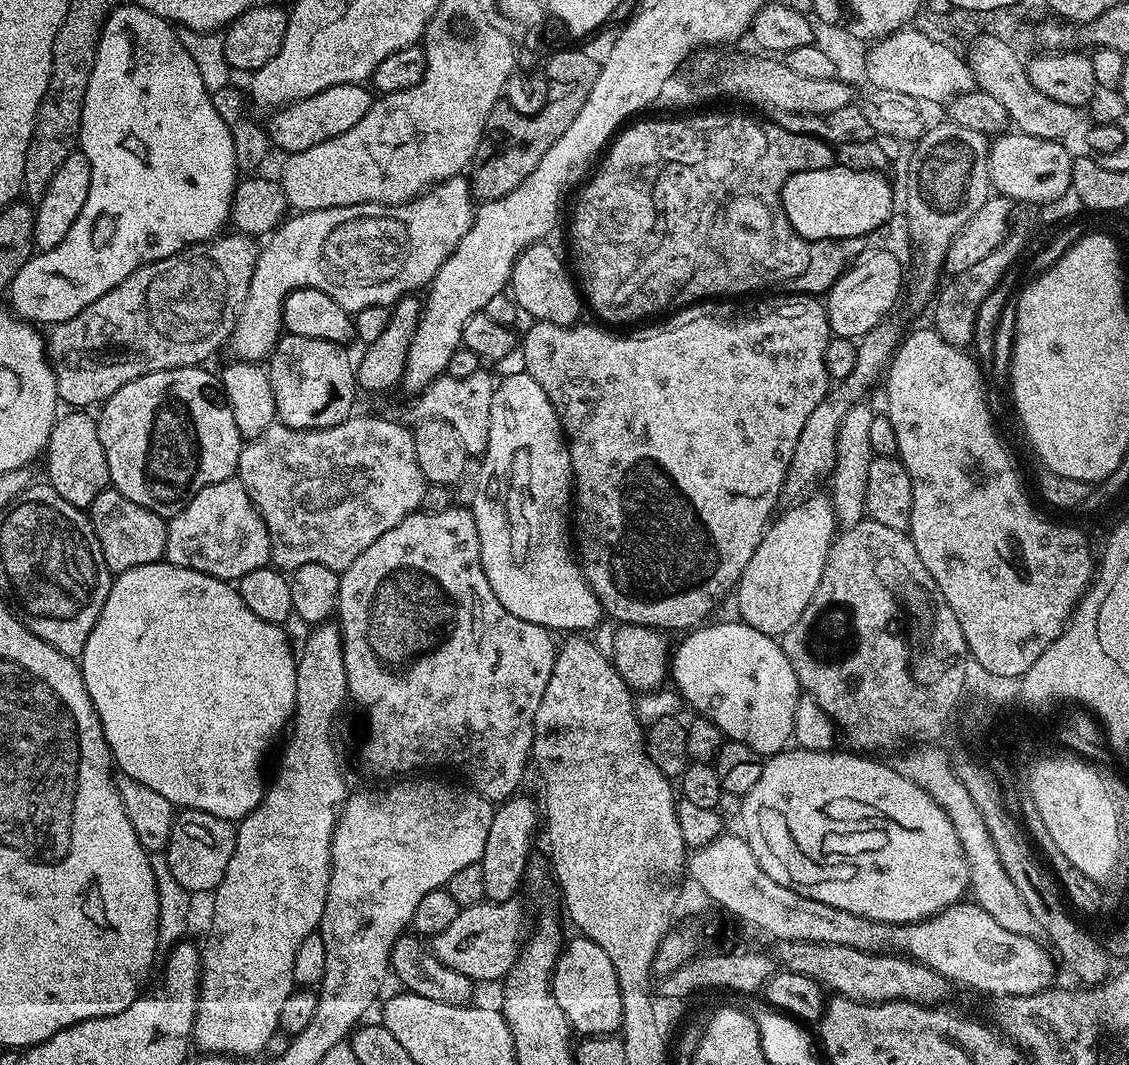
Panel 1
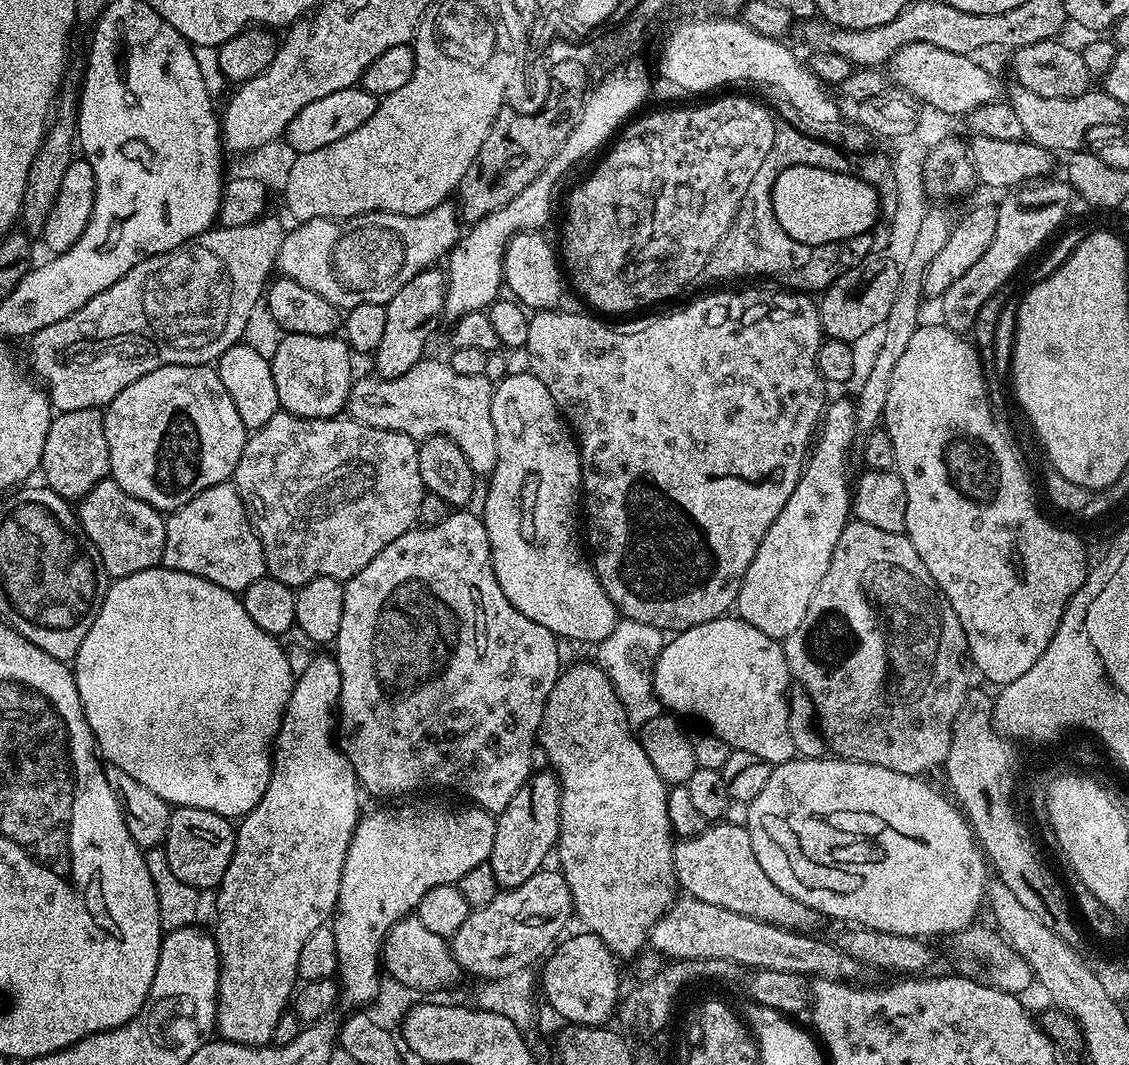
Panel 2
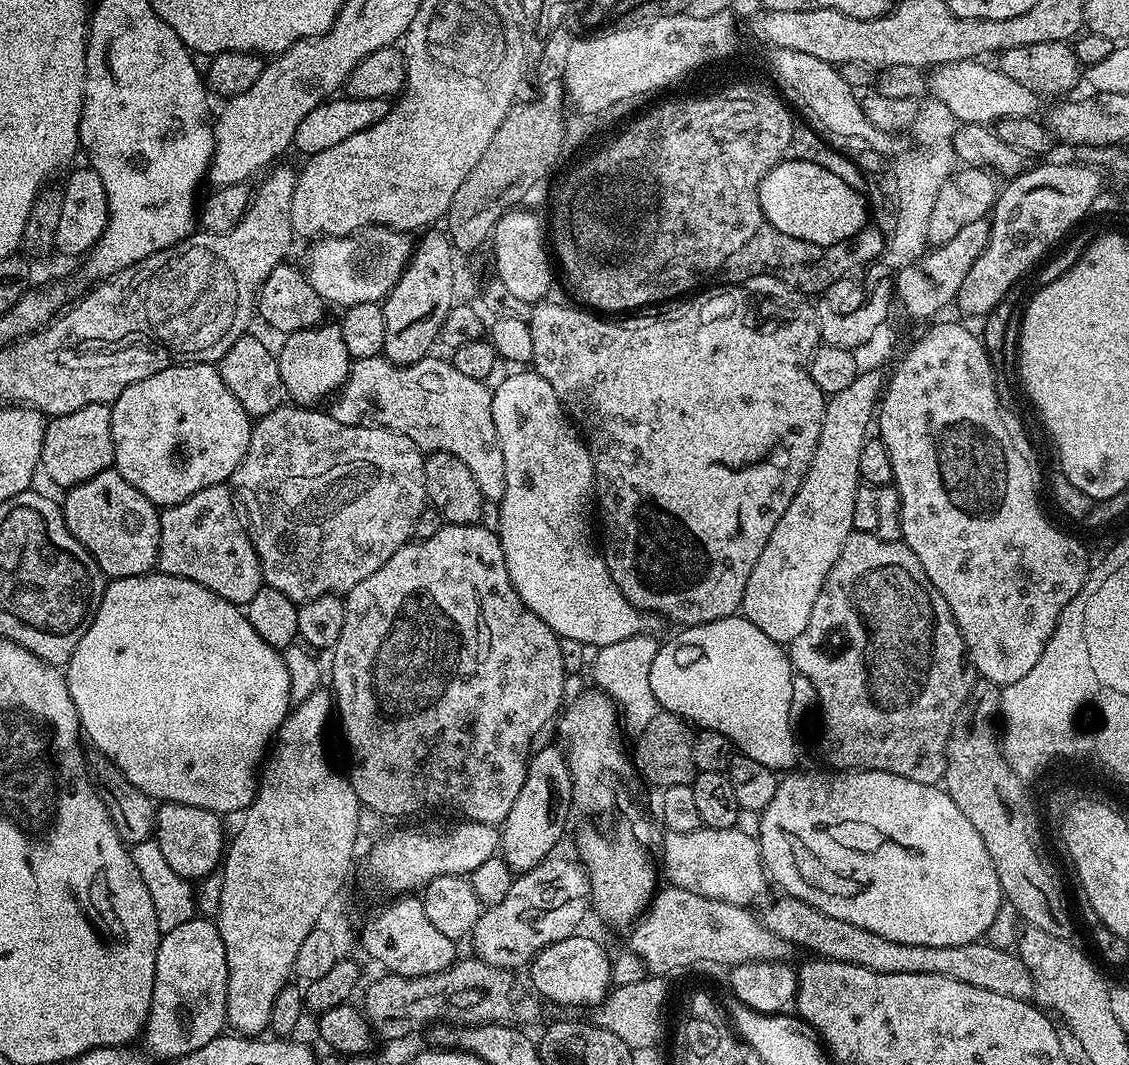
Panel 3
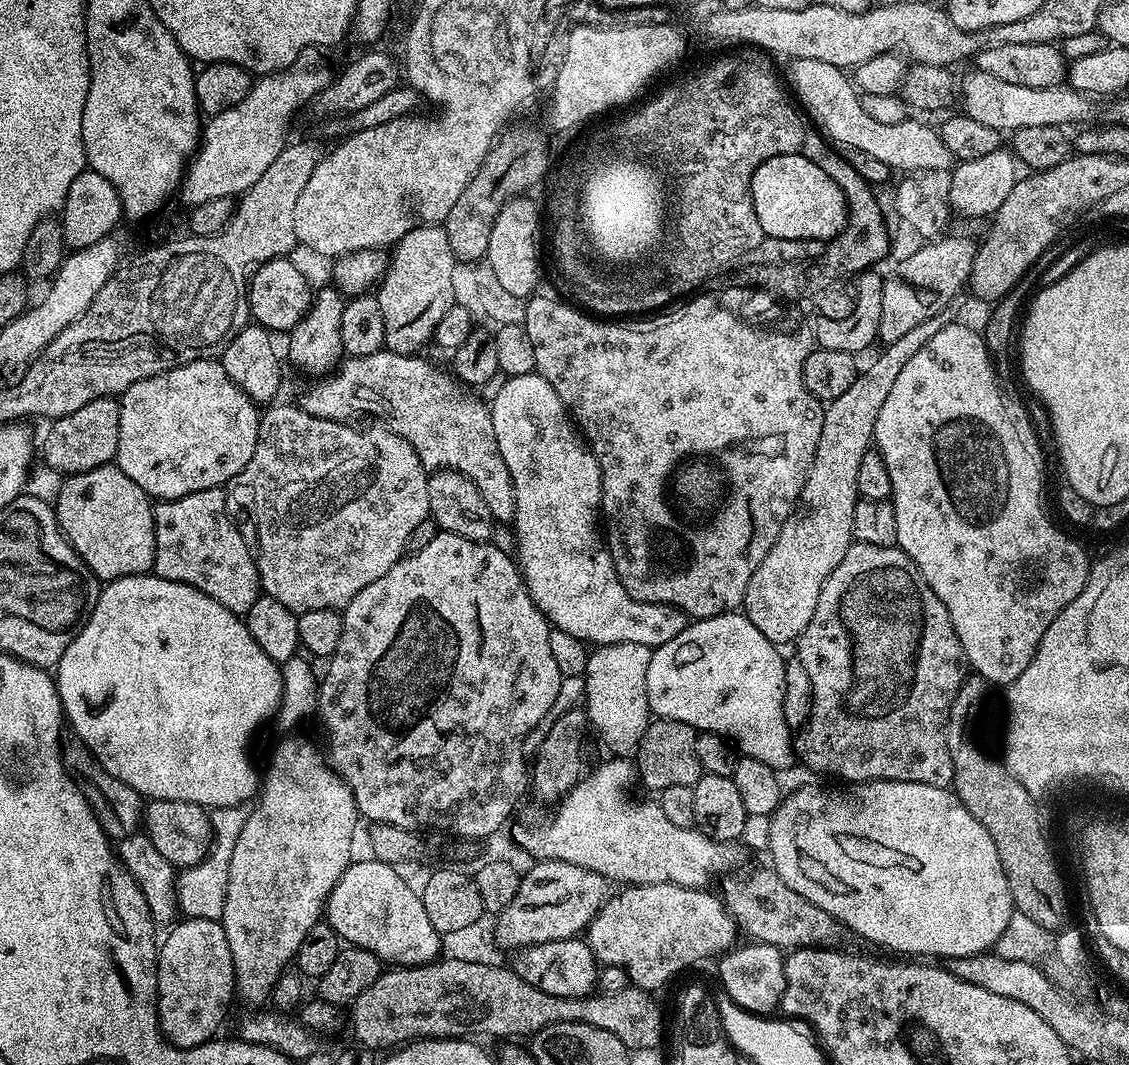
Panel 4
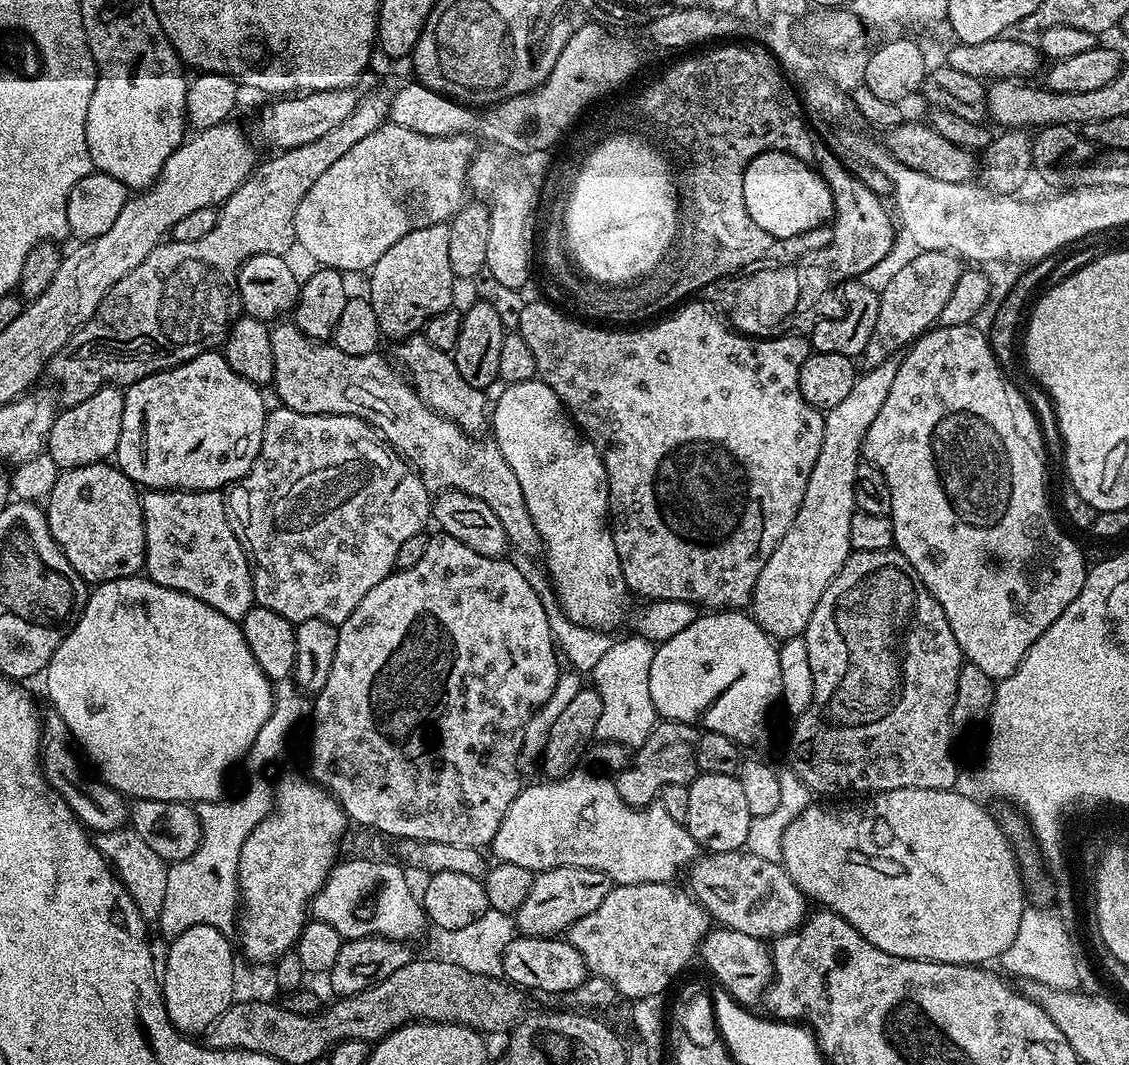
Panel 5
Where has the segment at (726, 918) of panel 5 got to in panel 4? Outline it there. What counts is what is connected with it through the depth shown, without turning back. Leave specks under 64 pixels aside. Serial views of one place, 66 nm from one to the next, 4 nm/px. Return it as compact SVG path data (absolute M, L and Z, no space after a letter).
M771 867L756 868L749 876L729 874L719 881L724 907L736 919L736 927L745 937L769 944L781 950L797 948L835 948L843 945L844 925L839 924L826 910L806 902L802 894L790 890L786 882Z

